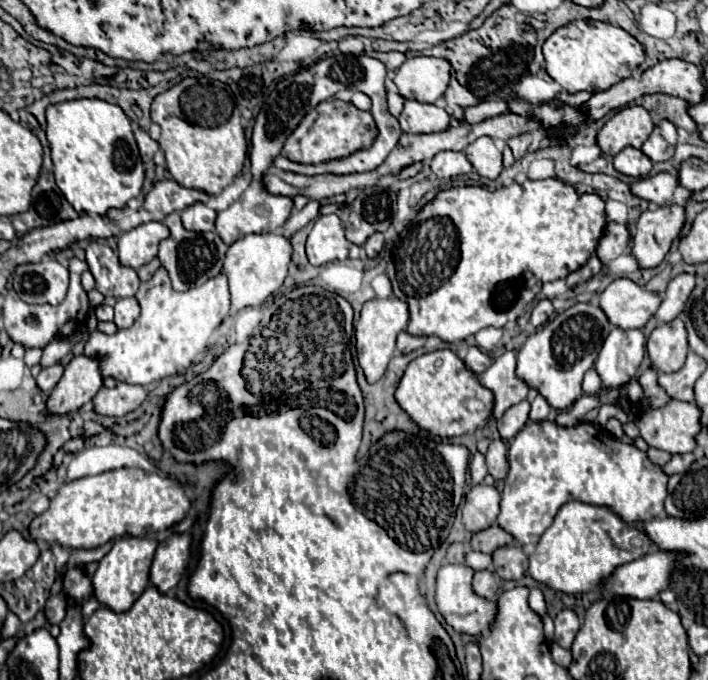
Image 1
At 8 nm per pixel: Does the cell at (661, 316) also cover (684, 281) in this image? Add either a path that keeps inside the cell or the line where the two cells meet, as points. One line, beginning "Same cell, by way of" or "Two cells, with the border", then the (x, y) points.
Same cell, by way of (675, 286)

